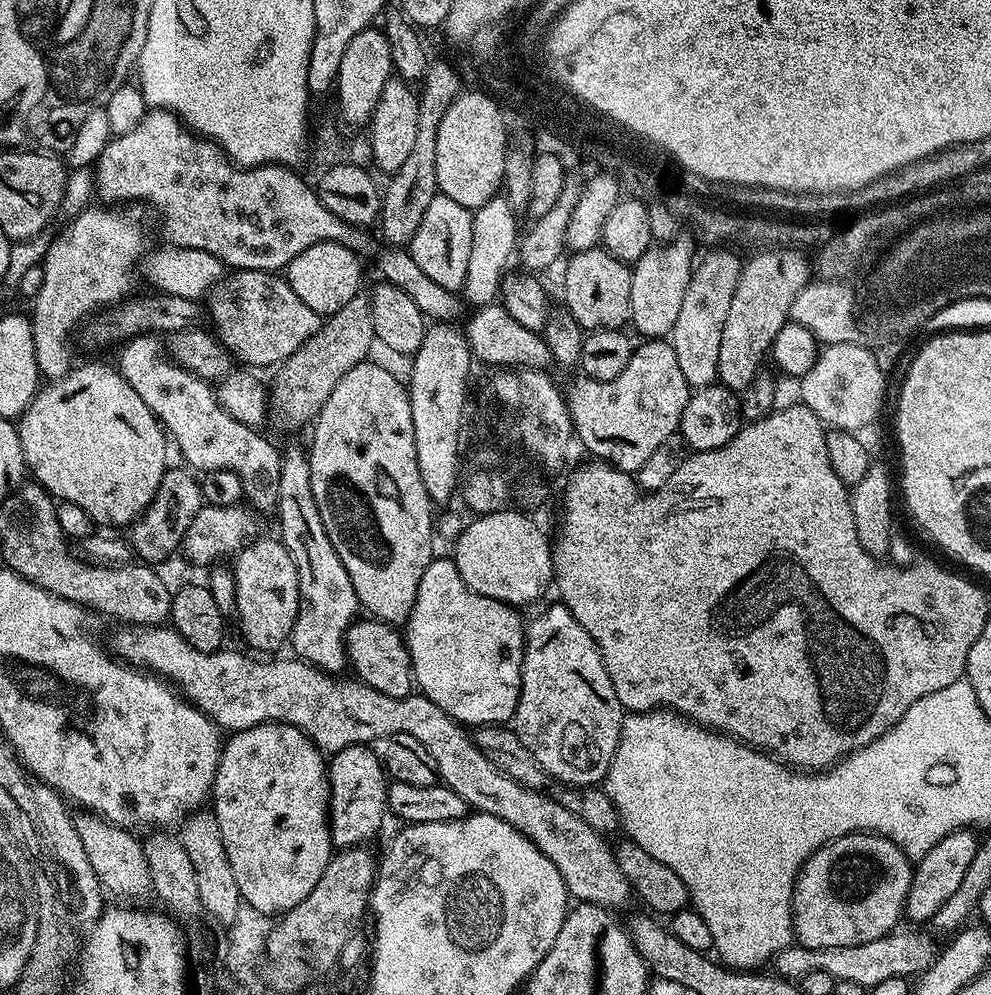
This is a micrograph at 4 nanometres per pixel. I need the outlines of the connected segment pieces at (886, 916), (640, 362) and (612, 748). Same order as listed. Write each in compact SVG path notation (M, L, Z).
M853 832L840 840L831 840L800 868L797 882L792 887L793 937L798 938L801 945L822 948L830 944L865 944L873 936L888 935L897 927L896 912L905 911L913 871L913 861L885 836Z
M648 338L635 345L630 362L626 362L626 370L618 374L610 382L598 382L583 374L566 388L568 413L572 419L574 436L584 443L589 457L597 461L611 464L613 468L623 472L639 473L642 462L654 454L654 449L662 446L666 438L677 435L682 418L682 410L686 410L686 402L690 395L690 387L678 366L677 355L671 343L664 338Z
M553 602L533 624L531 621L527 625L524 634L520 697L514 717L516 737L553 780L569 786L596 786L608 773L610 762L618 750L625 715L626 709L618 702L618 694L614 694L610 674L606 674L594 638L578 626L568 608Z

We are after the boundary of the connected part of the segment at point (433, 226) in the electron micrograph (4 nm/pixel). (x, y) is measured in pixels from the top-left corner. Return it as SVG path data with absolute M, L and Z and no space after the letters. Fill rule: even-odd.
M437 194L426 212L422 214L418 228L414 231L410 251L414 262L438 286L459 293L466 278L466 262L470 262L470 238L472 237L472 212L458 206L454 198Z

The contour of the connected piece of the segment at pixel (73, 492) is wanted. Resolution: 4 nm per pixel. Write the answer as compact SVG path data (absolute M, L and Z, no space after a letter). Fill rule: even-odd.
M77 363L62 378L45 383L18 418L18 431L27 471L57 501L74 502L90 514L93 525L131 525L156 497L168 460L170 444L156 415L138 398L138 390L108 364Z

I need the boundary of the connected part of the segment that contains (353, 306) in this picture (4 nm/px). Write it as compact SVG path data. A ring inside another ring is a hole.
M365 291L356 292L342 310L327 317L318 332L279 365L280 373L273 378L267 397L271 423L280 428L300 428L307 420L315 421L342 377L369 357L367 354L376 342L370 300Z

